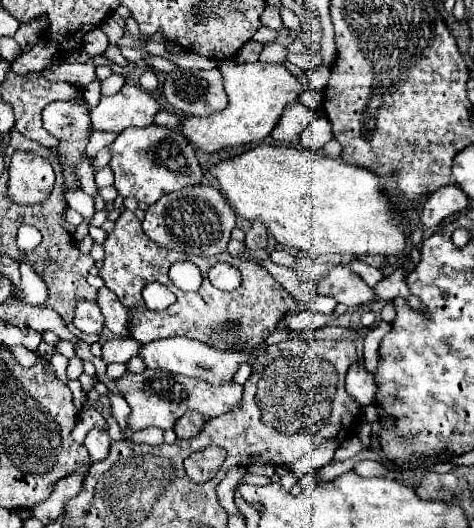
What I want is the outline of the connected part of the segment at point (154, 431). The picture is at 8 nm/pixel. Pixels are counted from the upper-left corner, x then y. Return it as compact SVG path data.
M156 427L141 429L135 433L129 429L130 439L133 443L147 443L147 445L161 445L164 442L164 431Z

